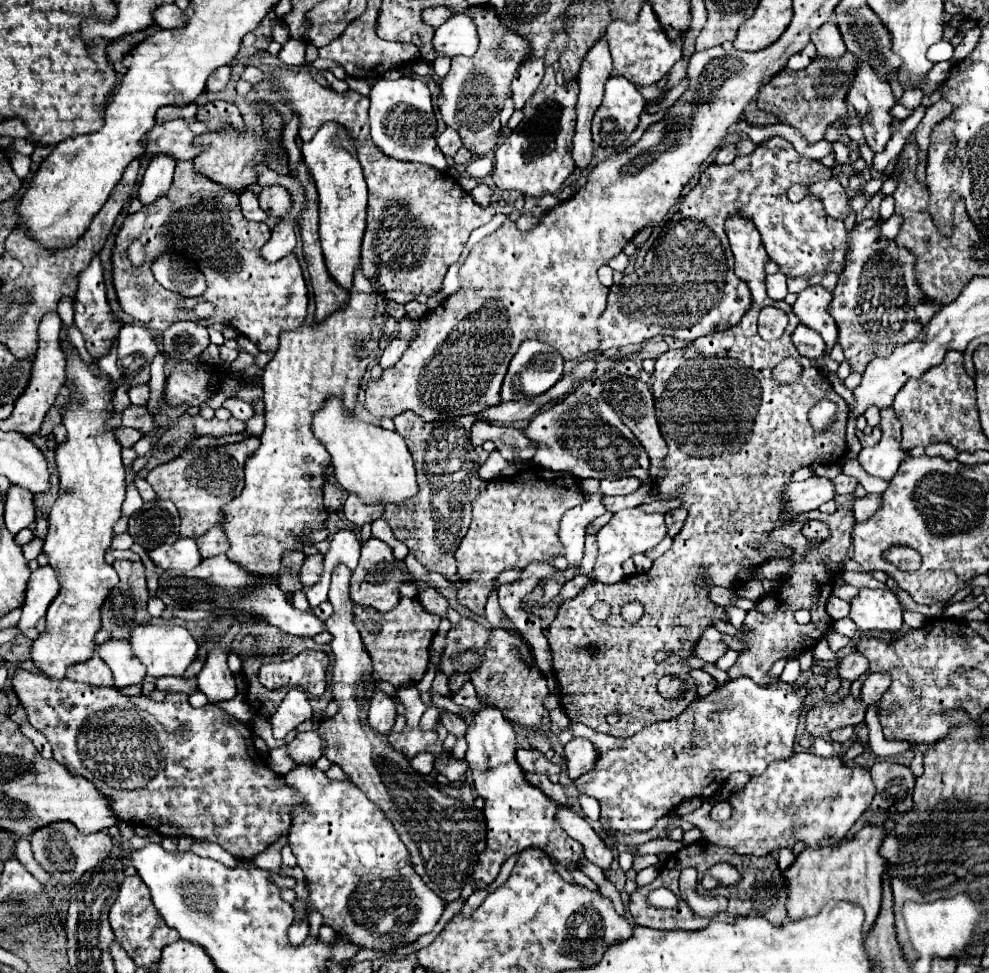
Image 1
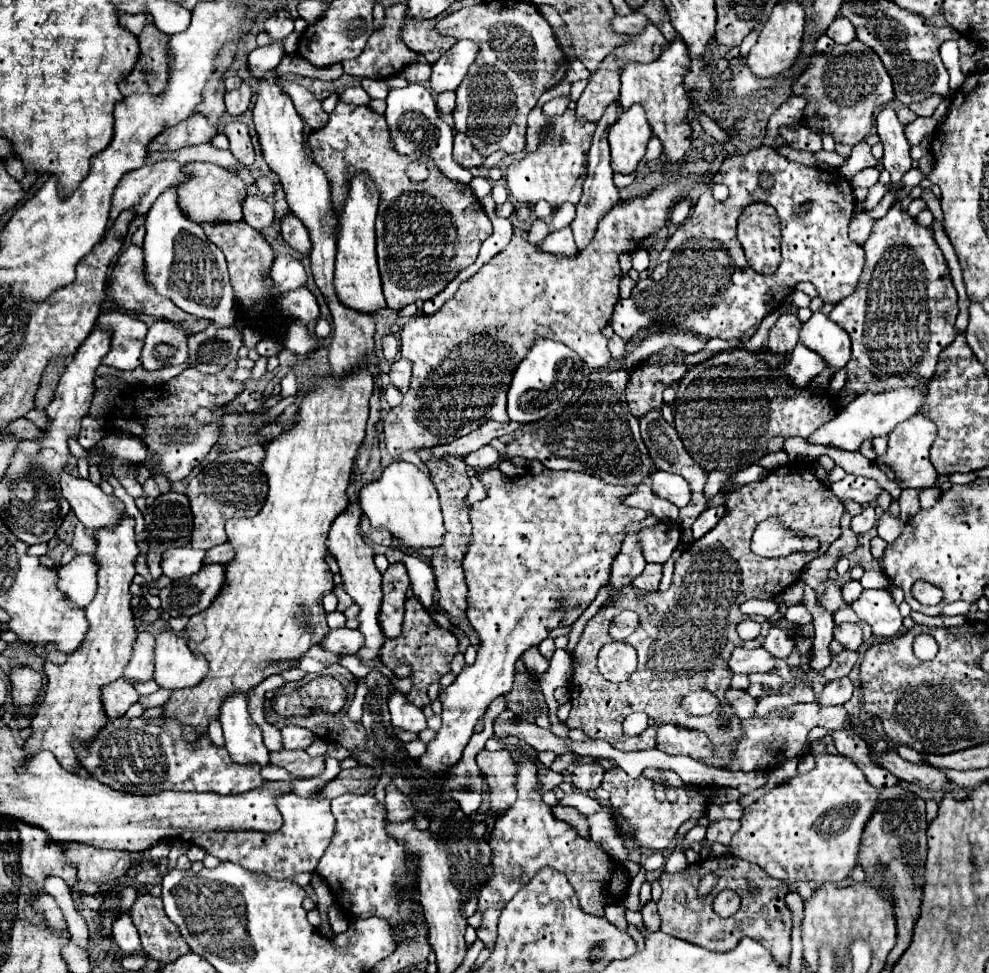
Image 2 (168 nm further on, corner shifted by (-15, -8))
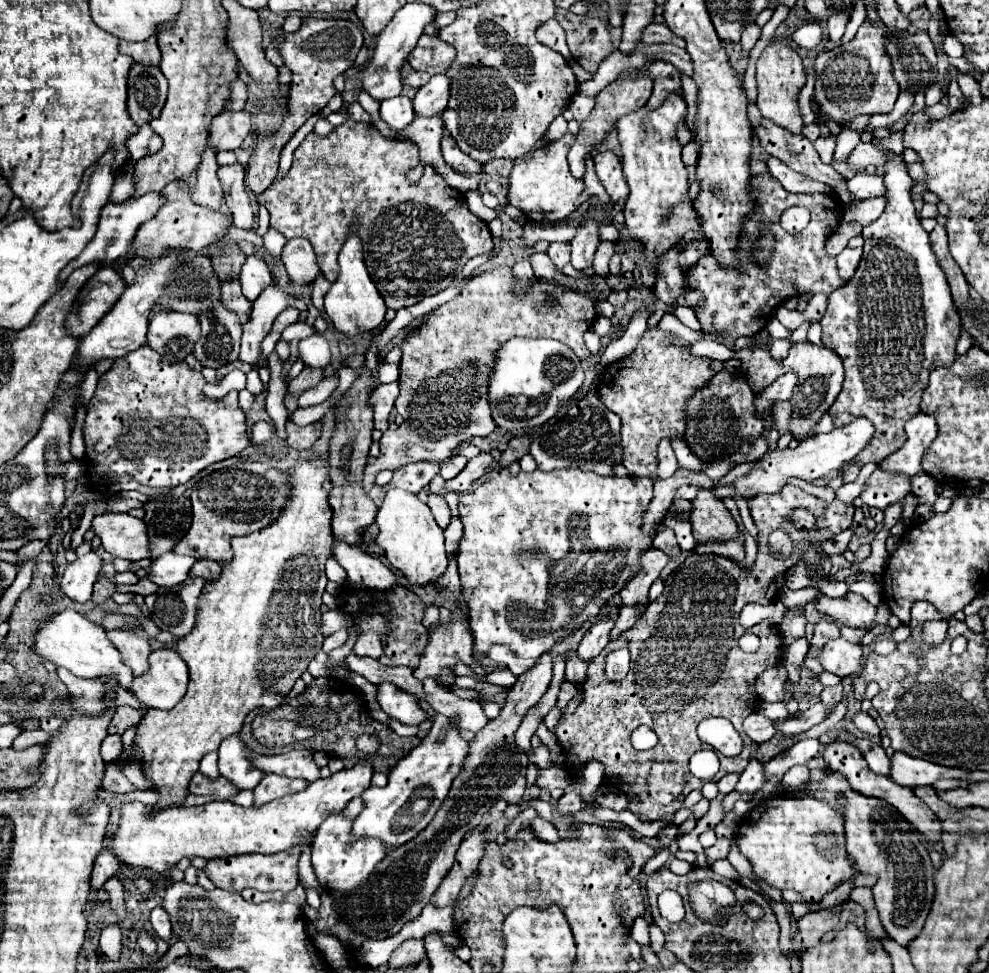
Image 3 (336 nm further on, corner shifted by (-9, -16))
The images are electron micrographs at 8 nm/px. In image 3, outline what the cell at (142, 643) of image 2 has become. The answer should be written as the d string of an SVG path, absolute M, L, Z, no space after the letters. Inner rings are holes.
M109 630L107 636L121 652L123 662L131 668L133 676L143 676L149 670L147 656L151 652L151 646L147 638L141 638L129 630Z

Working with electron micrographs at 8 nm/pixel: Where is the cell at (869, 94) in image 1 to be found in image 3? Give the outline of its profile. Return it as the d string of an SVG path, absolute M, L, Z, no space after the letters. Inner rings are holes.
M873 140L873 144L887 156L883 176L887 190L887 206L875 222L863 228L865 254L861 258L861 264L855 276L845 284L845 288L839 288L837 292L833 292L833 296L829 296L827 312L821 318L823 344L835 350L845 364L843 390L829 408L835 426L849 424L849 420L857 416L867 416L877 428L877 436L873 436L873 440L863 448L863 452L855 456L855 462L859 466L867 462L879 464L885 456L901 448L901 444L905 442L903 424L919 412L921 394L929 384L929 372L933 368L949 366L953 362L955 342L961 334L961 318L953 308L949 282L937 262L937 256L933 254L929 234L923 230L915 206L911 202L909 192L913 180L907 174L907 164L899 154L887 150L881 142Z

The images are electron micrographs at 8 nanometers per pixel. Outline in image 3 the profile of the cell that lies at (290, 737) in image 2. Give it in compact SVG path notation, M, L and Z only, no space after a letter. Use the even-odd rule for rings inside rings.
M289 750L283 754L257 754L253 764L263 772L283 774L287 778L305 778L309 782L321 778L319 768L313 762L311 750Z

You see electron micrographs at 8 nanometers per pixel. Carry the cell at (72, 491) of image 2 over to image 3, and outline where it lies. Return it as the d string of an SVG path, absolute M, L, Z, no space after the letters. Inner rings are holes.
M97 514L89 528L97 538L101 538L103 548L119 558L141 560L149 558L145 524L129 514Z

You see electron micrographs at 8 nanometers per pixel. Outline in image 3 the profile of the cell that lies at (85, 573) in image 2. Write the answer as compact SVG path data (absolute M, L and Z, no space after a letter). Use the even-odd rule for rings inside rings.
M91 550L85 556L79 556L75 562L67 564L65 574L61 578L61 590L73 602L87 602L91 600L93 584L101 572L101 558Z

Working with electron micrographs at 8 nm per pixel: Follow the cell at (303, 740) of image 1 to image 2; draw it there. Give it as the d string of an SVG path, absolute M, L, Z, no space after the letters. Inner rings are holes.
M297 750L271 752L271 764L285 768L289 774L293 774L291 778L297 780L321 776L325 770L323 758L311 758L307 752L297 752Z

